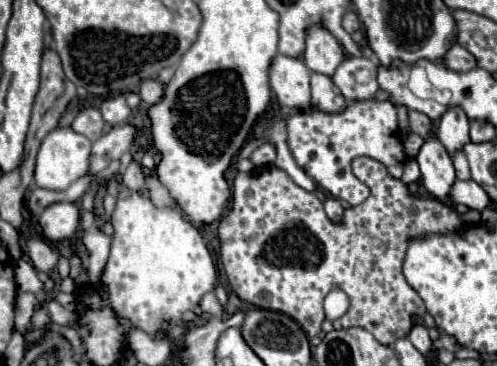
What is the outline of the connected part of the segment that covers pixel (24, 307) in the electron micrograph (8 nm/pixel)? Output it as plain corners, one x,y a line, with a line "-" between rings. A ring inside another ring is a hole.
20,295
16,299
16,331
18,333
26,333
30,323
32,323
32,317
34,317
34,311
36,311
36,295

